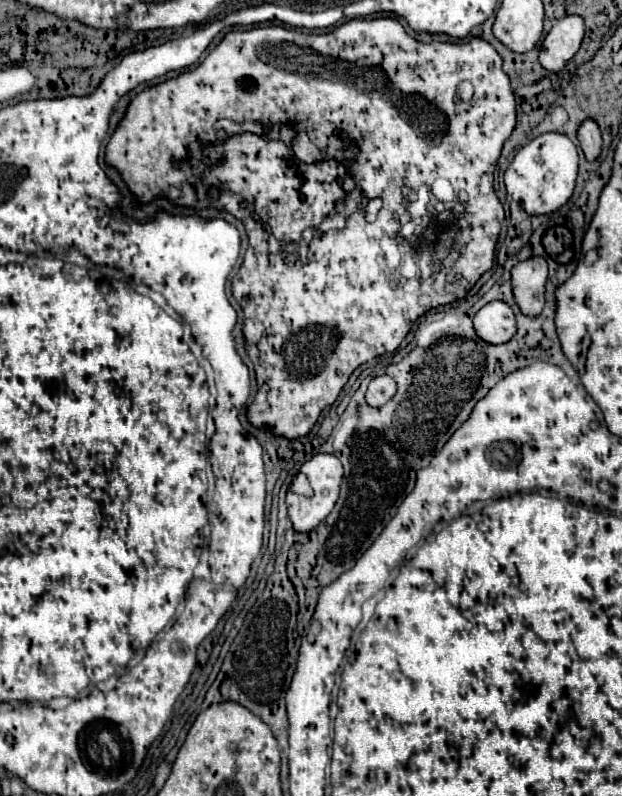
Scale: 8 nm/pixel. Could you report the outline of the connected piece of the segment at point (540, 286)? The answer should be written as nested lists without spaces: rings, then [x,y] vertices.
[[[530,257],[520,261],[512,269],[514,299],[520,311],[528,317],[536,317],[544,309],[544,291],[548,279],[548,265],[544,257]]]

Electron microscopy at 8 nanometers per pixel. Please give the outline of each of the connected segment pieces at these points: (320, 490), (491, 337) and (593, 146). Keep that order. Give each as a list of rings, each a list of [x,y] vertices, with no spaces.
[[[318,453],[314,455],[310,461],[306,461],[300,471],[308,477],[314,495],[312,497],[304,497],[304,495],[296,495],[296,493],[288,493],[286,495],[286,505],[288,505],[288,517],[292,517],[292,527],[298,533],[308,533],[312,531],[322,519],[328,517],[328,513],[332,511],[334,503],[338,501],[338,493],[340,493],[340,481],[342,481],[342,463],[336,455],[328,455],[328,453]]]
[[[490,301],[476,313],[474,329],[486,343],[508,343],[516,333],[516,317],[504,301]]]
[[[586,119],[580,129],[578,129],[578,141],[580,141],[580,147],[586,155],[588,161],[596,161],[600,151],[602,151],[602,137],[600,137],[600,129],[596,125],[596,121],[592,119]]]

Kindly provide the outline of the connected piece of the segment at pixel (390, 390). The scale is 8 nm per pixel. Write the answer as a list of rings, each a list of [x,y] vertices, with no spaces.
[[[382,375],[382,377],[374,377],[368,385],[368,391],[366,391],[366,401],[372,405],[372,407],[382,407],[386,401],[390,401],[396,393],[396,385],[394,385],[394,379],[388,377],[388,375]]]

